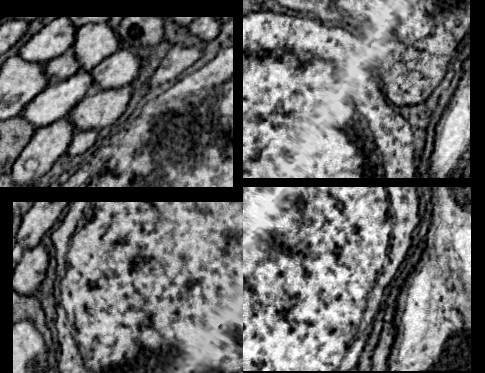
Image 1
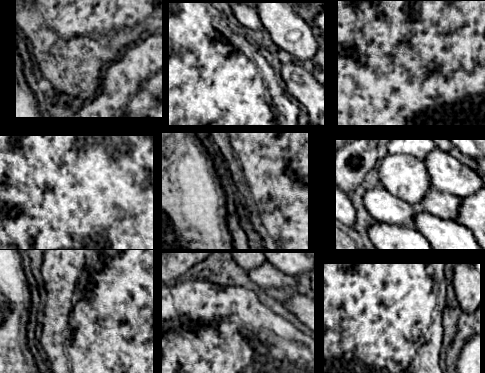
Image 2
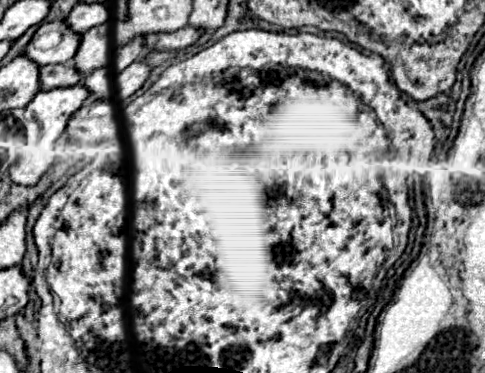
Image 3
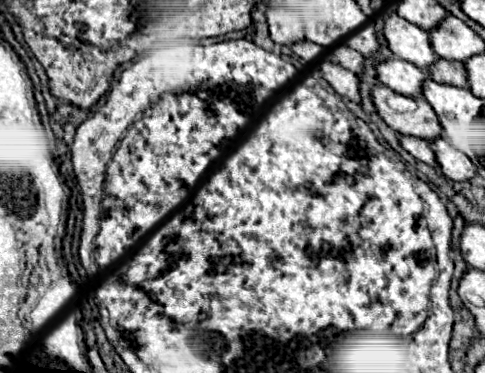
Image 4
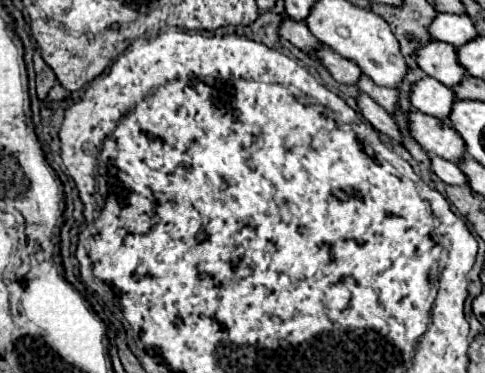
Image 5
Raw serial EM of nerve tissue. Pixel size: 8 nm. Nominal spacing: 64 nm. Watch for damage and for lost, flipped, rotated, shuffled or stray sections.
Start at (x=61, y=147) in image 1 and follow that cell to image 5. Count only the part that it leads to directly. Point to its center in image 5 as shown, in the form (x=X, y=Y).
(x=480, y=181)

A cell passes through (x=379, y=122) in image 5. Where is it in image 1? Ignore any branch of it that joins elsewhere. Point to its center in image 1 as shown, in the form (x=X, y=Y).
(x=178, y=59)

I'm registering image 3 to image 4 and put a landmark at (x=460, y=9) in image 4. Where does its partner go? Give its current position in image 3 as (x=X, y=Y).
(x=37, y=20)

